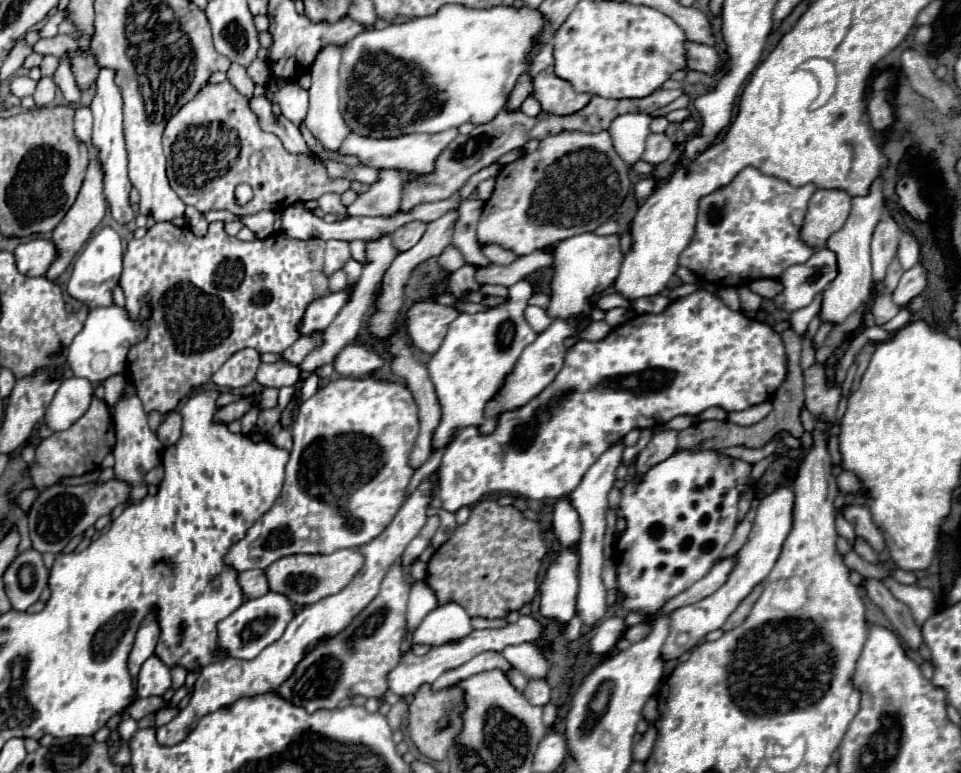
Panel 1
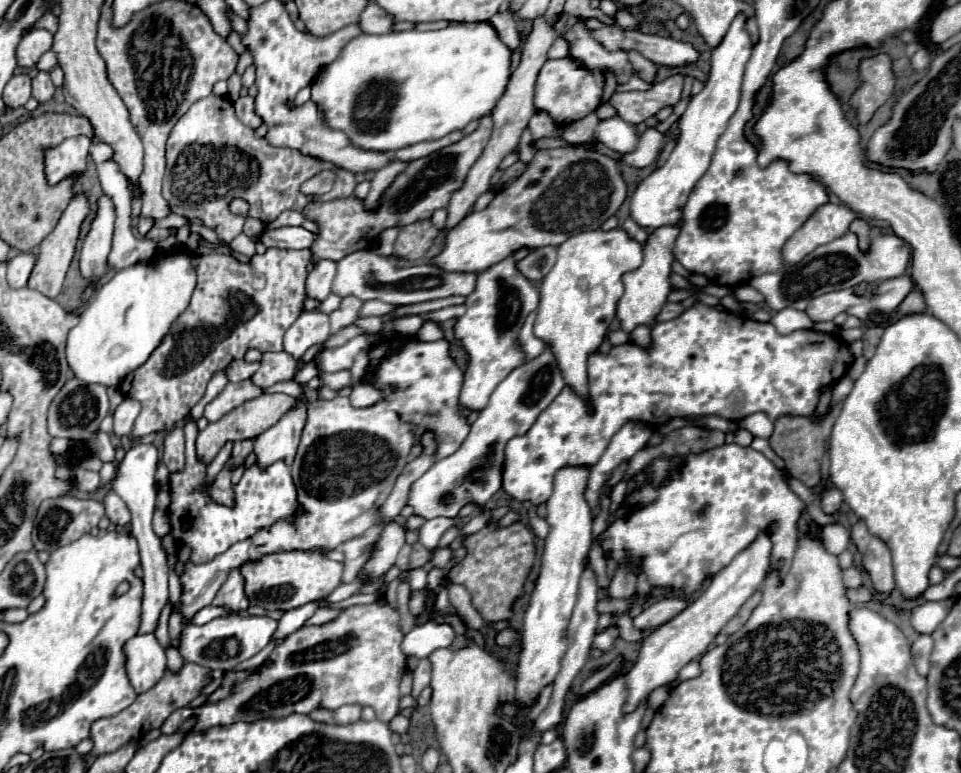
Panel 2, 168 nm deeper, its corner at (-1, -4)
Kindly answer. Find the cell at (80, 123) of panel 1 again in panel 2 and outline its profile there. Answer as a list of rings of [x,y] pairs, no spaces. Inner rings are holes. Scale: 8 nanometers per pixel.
[[[74,136],[44,154],[46,156],[46,176],[50,184],[58,184],[58,180],[70,174],[80,176],[84,172],[90,142],[92,140],[88,136]]]

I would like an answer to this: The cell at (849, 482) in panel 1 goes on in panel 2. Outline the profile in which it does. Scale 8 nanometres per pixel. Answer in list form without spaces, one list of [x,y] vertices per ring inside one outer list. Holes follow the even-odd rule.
[[[829,488],[821,494],[821,507],[826,514],[834,514],[842,504],[842,492],[838,488]]]

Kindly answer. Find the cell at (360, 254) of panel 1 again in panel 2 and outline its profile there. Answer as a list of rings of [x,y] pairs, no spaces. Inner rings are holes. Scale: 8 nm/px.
[[[358,250],[338,262],[338,276],[334,278],[332,292],[338,296],[358,296],[362,302],[376,298],[390,304],[418,304],[454,294],[468,296],[476,290],[476,278],[474,272],[446,272],[436,266],[408,266],[398,270],[392,258],[384,258],[374,250]]]

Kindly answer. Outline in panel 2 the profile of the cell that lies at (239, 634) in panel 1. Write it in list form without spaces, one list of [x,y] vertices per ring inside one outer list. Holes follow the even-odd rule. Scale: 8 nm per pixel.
[[[230,614],[224,618],[216,618],[204,626],[196,626],[196,624],[186,626],[186,630],[182,632],[182,644],[178,650],[186,662],[194,662],[210,670],[228,672],[230,668],[236,668],[244,660],[258,654],[272,640],[276,626],[278,626],[278,620],[270,616]]]

